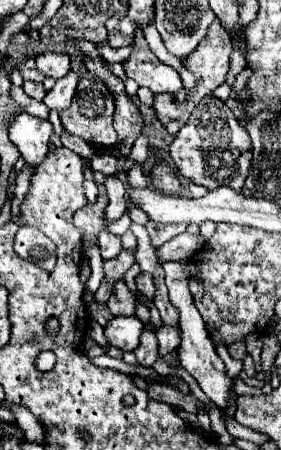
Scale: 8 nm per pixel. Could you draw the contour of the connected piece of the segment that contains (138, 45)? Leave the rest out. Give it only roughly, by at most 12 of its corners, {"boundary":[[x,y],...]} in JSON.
{"boundary":[[143,31],[133,39],[123,61],[127,77],[153,93],[183,87],[179,73],[161,63],[145,43]]}

